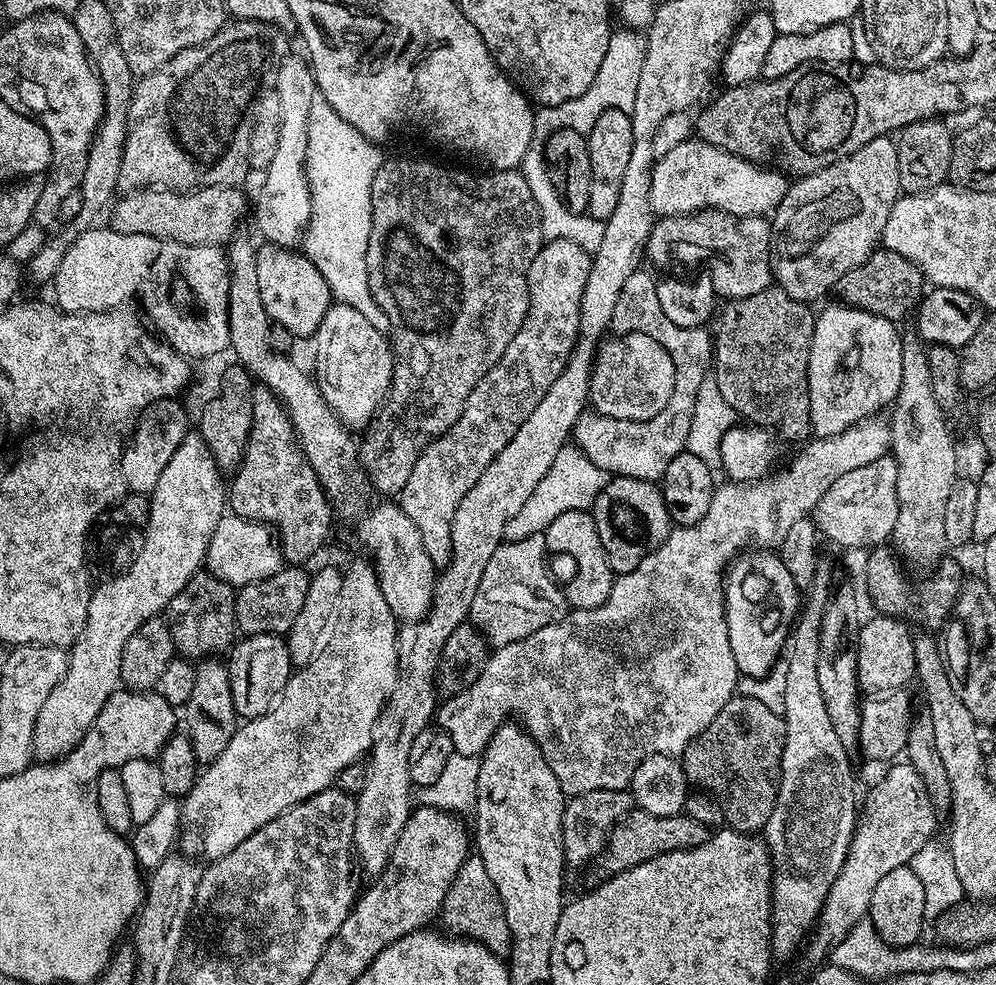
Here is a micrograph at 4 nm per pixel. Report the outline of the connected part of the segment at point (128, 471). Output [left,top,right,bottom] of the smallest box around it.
[120,398,189,494]

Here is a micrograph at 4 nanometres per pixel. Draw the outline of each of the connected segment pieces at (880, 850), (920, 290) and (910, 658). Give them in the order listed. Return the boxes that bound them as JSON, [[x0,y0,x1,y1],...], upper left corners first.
[[806,762,938,966],[835,246,926,322],[856,614,916,697]]

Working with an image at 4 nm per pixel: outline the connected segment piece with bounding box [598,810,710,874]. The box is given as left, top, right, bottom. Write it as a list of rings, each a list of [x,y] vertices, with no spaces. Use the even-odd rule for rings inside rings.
[[[633,810],[623,821],[607,833],[606,843],[599,857],[598,865],[604,874],[625,872],[655,856],[670,854],[678,850],[690,850],[702,846],[708,840],[710,829],[702,826],[702,822],[694,822],[694,818],[686,815],[655,816],[649,812]]]

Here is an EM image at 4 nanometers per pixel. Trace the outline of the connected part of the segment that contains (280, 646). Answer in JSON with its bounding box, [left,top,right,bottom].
[226,634,294,718]

